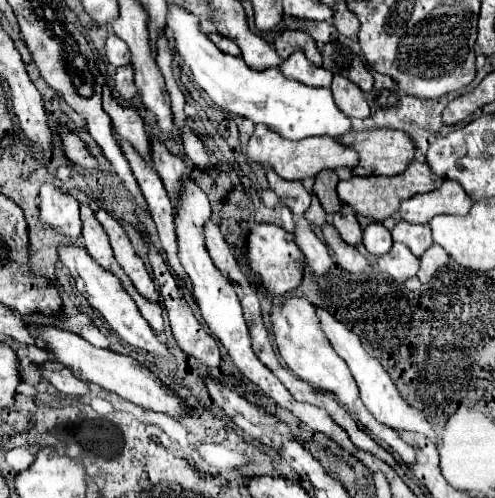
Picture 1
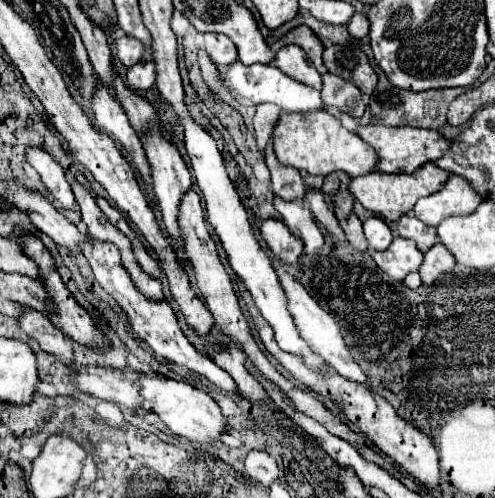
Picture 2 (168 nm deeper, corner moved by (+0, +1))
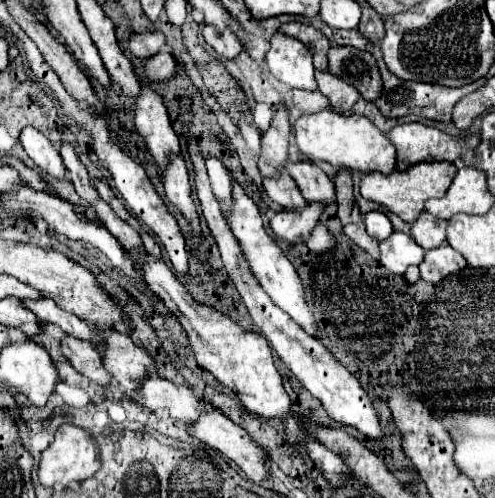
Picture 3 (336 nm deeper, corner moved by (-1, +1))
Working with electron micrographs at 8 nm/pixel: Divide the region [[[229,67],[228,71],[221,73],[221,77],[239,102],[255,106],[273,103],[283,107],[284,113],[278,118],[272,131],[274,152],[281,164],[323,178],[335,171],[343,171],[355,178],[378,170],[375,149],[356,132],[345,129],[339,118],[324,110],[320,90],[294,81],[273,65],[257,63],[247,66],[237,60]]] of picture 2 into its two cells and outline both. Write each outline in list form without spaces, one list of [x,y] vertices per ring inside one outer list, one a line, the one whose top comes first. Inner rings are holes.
[[[237,60],[229,65],[226,72],[221,73],[223,83],[234,92],[237,100],[241,103],[254,104],[273,103],[283,107],[284,111],[289,113],[298,113],[299,115],[309,115],[312,112],[324,110],[324,102],[321,100],[320,90],[303,85],[293,78],[282,73],[277,67],[269,64],[243,65]]]
[[[325,110],[309,115],[284,111],[274,125],[272,142],[276,157],[281,164],[304,170],[310,175],[321,175],[324,178],[335,171],[343,171],[355,178],[378,170],[378,156],[375,149],[363,141],[356,132],[345,129],[339,118],[333,117]]]

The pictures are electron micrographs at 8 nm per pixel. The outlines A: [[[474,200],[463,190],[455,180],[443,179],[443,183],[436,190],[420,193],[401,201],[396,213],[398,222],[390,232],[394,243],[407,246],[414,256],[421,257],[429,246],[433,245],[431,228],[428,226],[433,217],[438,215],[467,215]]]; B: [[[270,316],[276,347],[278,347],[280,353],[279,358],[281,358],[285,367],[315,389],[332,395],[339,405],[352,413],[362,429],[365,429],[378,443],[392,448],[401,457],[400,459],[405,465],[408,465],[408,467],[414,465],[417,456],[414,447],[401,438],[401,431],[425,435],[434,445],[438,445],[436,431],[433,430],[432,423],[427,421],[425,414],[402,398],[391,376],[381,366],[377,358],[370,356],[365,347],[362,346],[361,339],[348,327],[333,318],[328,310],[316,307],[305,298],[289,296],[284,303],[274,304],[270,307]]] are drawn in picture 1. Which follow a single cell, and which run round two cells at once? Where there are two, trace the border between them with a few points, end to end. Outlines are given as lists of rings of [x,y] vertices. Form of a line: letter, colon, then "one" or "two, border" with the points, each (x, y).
A: two, border (398, 220), (403, 219), (410, 223), (427, 224)
B: two, border (316, 307), (320, 328), (346, 363), (360, 400), (376, 419), (399, 433)

